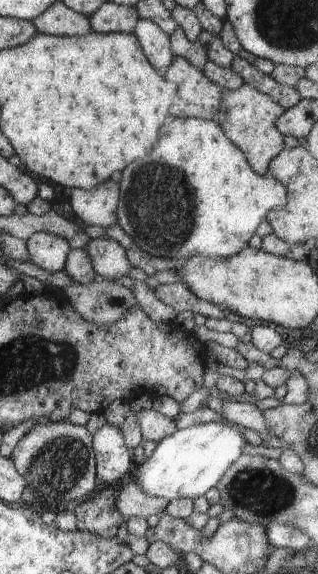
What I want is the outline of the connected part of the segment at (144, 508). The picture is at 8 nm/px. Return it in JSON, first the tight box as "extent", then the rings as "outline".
{"extent":[116,477,169,520],"outline":[[[132,477],[122,484],[116,500],[118,511],[124,520],[130,517],[148,518],[152,514],[164,513],[169,502],[164,497],[151,497],[147,495]]]}

